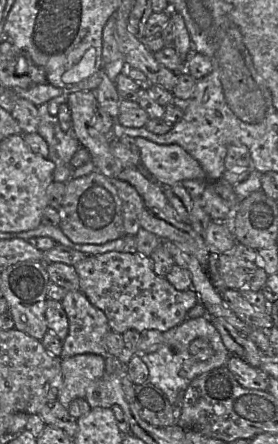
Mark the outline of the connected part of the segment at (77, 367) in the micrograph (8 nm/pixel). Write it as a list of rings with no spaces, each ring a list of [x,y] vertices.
[[[78,354],[60,360],[60,384],[57,400],[68,408],[76,398],[84,398],[87,389],[105,373],[105,359],[97,354]]]

